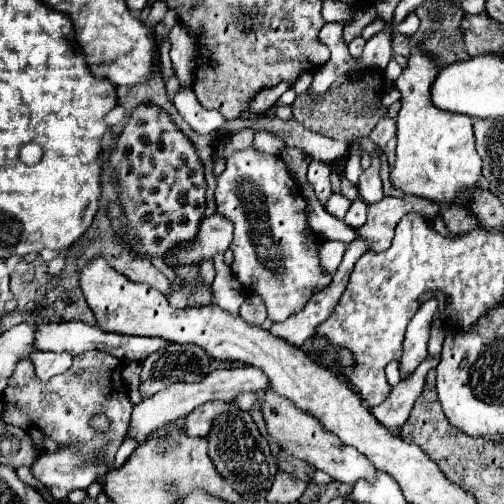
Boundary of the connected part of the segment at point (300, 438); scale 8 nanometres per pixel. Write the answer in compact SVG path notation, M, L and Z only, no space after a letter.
M264 391L260 395L260 405L262 405L262 415L266 419L266 425L268 425L268 433L272 435L272 439L278 441L278 445L288 455L294 455L302 461L312 463L316 469L326 471L334 481L340 481L340 483L356 485L362 479L368 483L376 481L378 469L370 463L370 459L366 459L366 455L362 455L350 445L344 445L336 435L322 429L322 425L314 417L306 415L304 411L298 411L288 399L282 399L280 395Z

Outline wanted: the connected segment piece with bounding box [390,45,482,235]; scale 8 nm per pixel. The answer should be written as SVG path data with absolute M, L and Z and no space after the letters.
M420 45L410 49L408 65L402 75L394 81L394 87L400 91L400 111L398 111L398 147L396 163L390 171L392 185L406 191L406 195L430 199L440 207L440 217L454 235L468 235L476 229L482 229L480 217L472 213L470 203L458 207L460 195L472 191L480 185L482 177L482 159L474 151L474 131L472 119L468 115L448 113L434 107L430 99L430 89L440 73L442 65L434 55L426 53Z

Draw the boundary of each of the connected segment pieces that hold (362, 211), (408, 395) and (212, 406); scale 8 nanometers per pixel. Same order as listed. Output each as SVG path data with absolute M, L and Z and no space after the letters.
M356 197L344 217L344 221L350 225L350 227L362 227L366 223L366 211L368 211L368 205L364 199Z
M428 357L410 377L406 380L401 380L396 387L392 387L390 399L386 399L386 403L382 403L376 409L372 409L372 415L384 427L388 427L390 431L400 429L406 423L406 419L408 419L408 415L410 415L410 411L414 407L414 401L420 397L420 393L424 389L426 373L432 367L436 367L436 365L438 365L438 361Z
M210 401L210 403L204 403L200 407L196 407L184 421L184 427L190 435L194 437L206 437L208 431L212 429L212 421L220 415L220 413L226 413L228 407L226 401Z

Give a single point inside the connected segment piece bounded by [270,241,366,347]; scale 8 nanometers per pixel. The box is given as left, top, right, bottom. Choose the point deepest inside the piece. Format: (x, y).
(297, 328)

